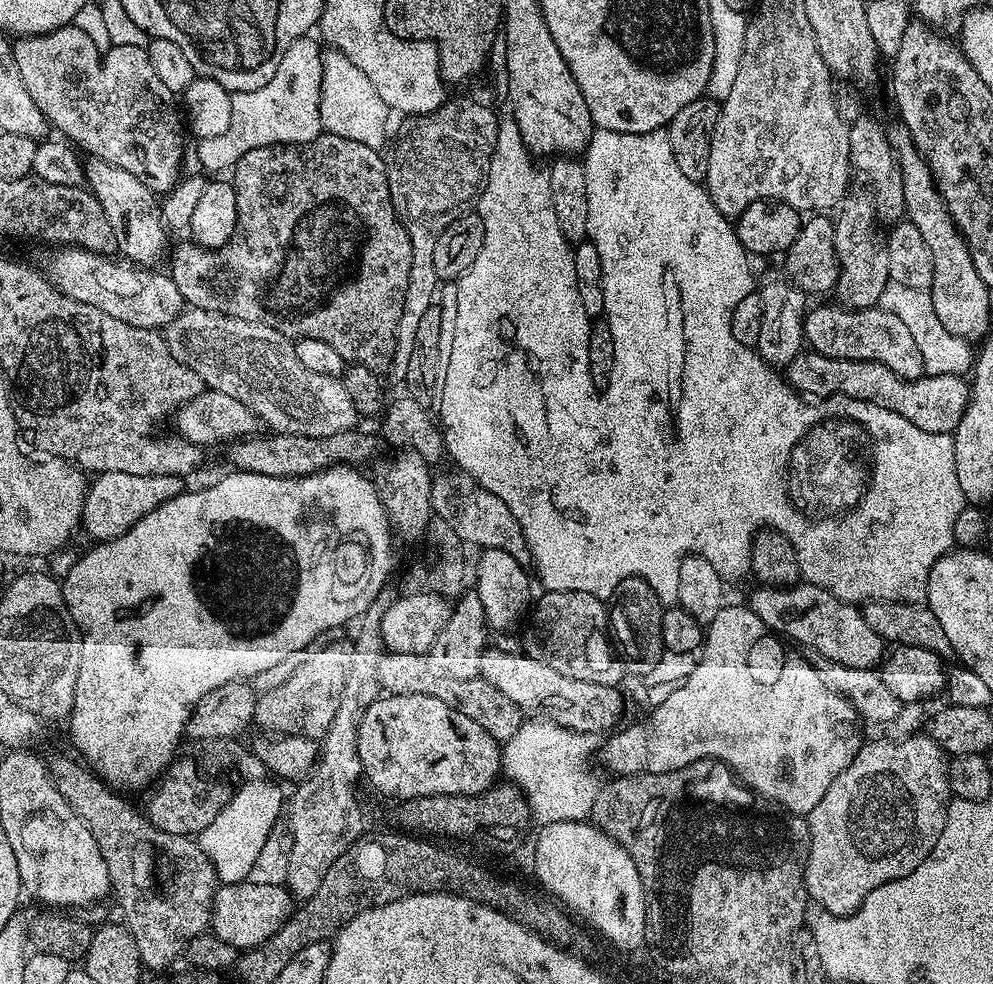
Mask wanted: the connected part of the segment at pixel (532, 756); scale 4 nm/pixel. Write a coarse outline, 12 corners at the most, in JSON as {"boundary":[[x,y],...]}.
{"boundary":[[532,718],[503,775],[537,825],[588,820],[595,735]]}

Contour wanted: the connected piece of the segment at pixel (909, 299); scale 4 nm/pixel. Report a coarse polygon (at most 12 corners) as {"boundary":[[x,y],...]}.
{"boundary":[[889,280],[879,307],[910,329],[927,375],[964,376],[973,345],[934,314],[931,291]]}

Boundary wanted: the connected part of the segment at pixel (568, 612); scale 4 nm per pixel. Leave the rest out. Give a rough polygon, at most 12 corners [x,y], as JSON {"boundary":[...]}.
{"boundary":[[544,592],[523,651],[558,674],[617,687],[608,608],[594,594]]}

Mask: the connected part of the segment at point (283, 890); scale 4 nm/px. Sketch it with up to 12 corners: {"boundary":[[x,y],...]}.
{"boundary":[[221,883],[210,932],[265,944],[294,911],[284,884]]}

